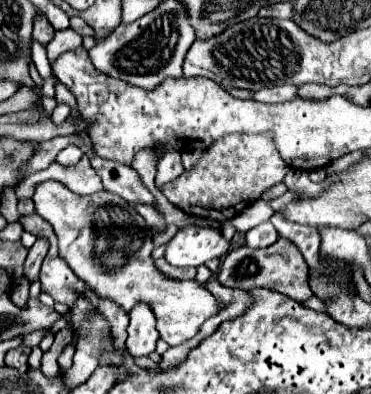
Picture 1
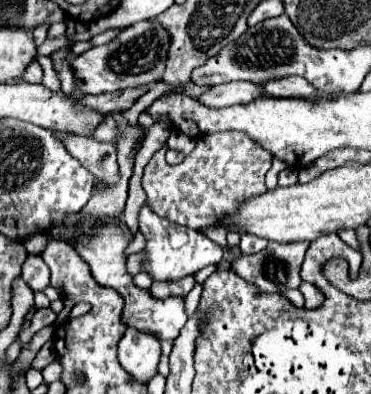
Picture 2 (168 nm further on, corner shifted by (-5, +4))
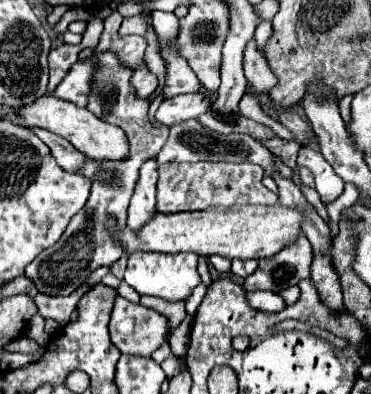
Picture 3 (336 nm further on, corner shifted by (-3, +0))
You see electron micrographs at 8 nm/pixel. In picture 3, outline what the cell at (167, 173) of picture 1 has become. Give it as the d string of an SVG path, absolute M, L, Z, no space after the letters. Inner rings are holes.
M189 119L183 123L177 123L169 129L169 139L167 145L163 147L163 151L157 155L157 163L165 165L165 163L195 163L201 159L215 159L215 161L237 161L237 159L253 159L255 163L259 163L265 169L265 175L271 177L277 171L277 163L275 163L275 155L261 145L257 139L253 139L251 135L243 135L243 133L231 133L231 135L217 135L211 133L211 129L203 127L197 123L197 119Z

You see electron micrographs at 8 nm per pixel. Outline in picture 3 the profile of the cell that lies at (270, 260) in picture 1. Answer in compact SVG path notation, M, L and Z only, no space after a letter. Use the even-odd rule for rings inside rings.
M301 235L291 247L285 247L269 259L261 259L255 273L251 273L243 287L247 291L273 291L281 293L283 289L297 285L299 279L311 275L311 243Z

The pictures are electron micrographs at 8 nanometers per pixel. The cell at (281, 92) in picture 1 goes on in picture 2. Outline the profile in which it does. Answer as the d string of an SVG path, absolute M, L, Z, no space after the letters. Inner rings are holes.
M233 81L207 89L197 97L197 101L207 107L229 107L235 103L249 103L261 95L263 95L263 87L259 85L249 81Z

